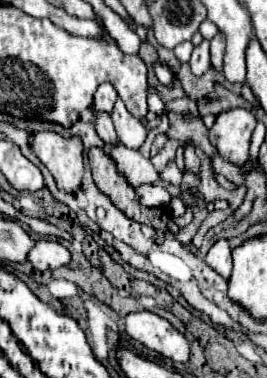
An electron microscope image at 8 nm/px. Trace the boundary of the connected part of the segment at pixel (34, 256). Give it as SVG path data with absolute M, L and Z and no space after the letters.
M41 239L29 253L29 263L39 271L53 271L65 267L71 261L71 253L57 241Z

